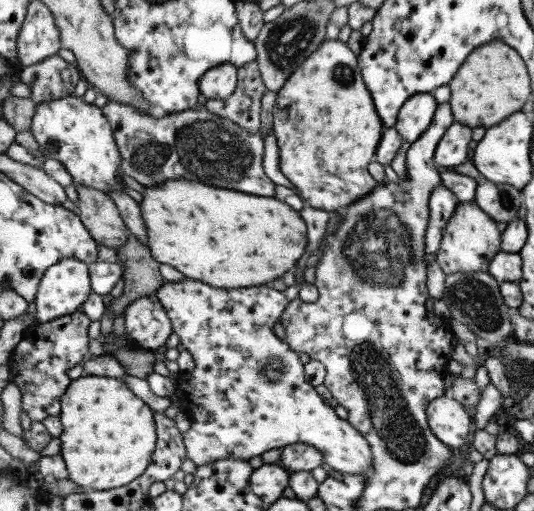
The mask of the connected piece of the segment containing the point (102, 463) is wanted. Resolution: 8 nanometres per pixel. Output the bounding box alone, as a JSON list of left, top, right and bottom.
[60,375,157,491]

